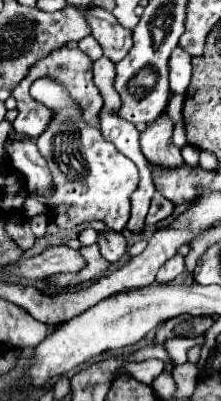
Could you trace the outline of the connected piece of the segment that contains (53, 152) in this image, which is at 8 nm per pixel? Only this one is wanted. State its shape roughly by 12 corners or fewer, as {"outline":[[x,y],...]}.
{"outline":[[58,82],[30,96],[56,112],[36,140],[54,198],[22,216],[122,232],[140,180]]}

